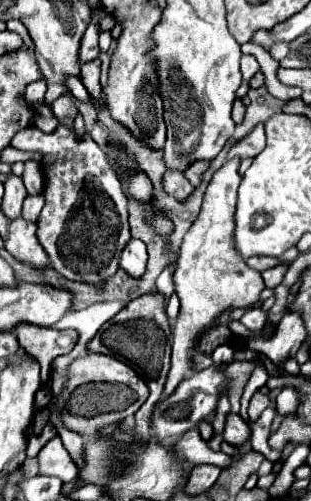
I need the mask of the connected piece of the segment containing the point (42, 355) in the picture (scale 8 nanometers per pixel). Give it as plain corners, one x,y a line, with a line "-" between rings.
23,326
17,328
17,340
21,348
31,354
41,366
40,384
49,381
49,366
57,356
69,354
79,340
77,330
57,330
57,328
33,328

